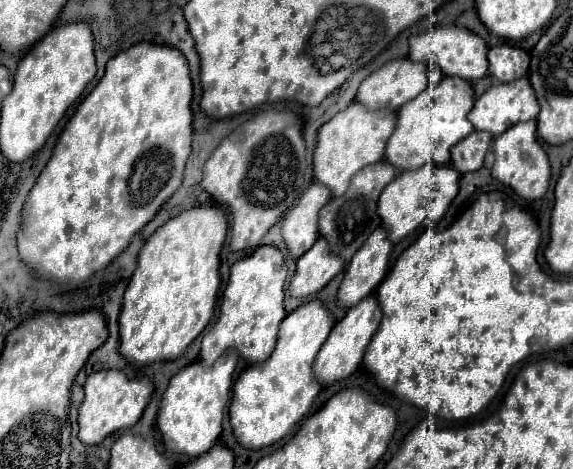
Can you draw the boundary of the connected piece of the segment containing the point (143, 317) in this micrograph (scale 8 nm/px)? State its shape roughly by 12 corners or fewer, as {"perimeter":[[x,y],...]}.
{"perimeter":[[225,212],[145,242],[119,314],[131,364],[179,358],[209,324]]}

